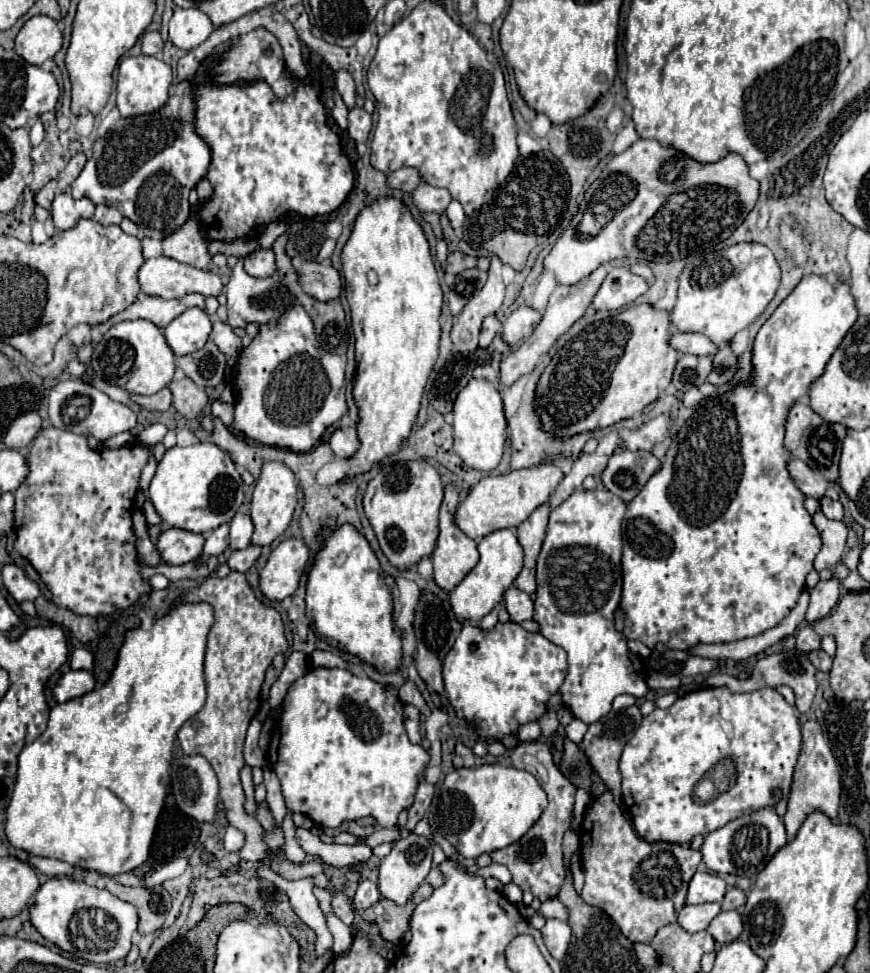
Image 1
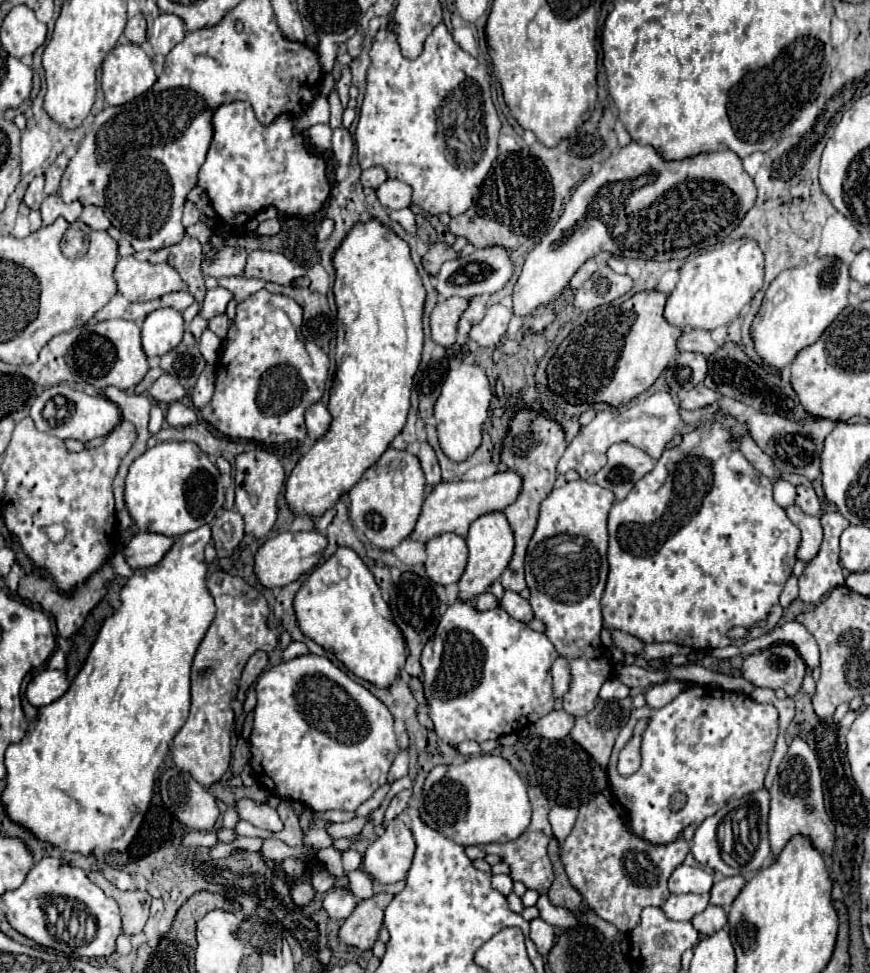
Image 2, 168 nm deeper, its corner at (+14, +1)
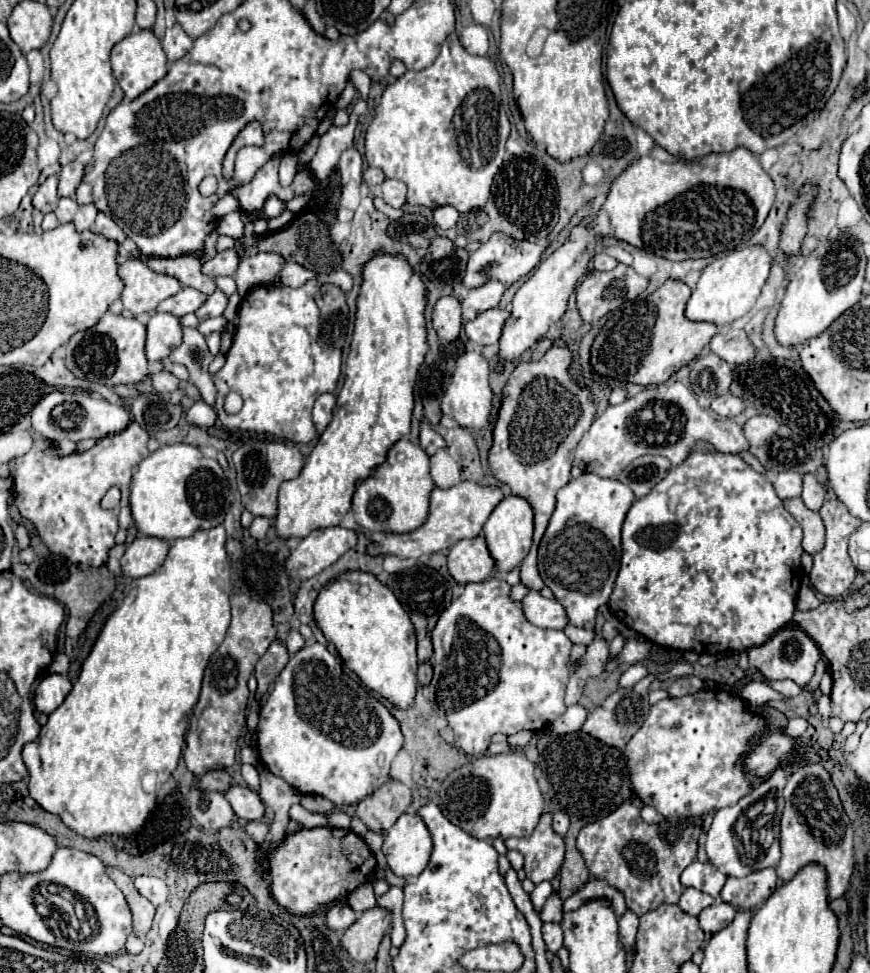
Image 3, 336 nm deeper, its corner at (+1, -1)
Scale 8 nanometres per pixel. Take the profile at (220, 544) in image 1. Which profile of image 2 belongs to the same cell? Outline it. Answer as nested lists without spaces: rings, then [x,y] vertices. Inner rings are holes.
[[[205,524],[177,538],[159,564],[133,572],[121,590],[121,608],[103,622],[89,658],[71,688],[59,700],[39,708],[39,716],[25,738],[11,744],[5,752],[7,786],[1,794],[5,812],[17,824],[25,824],[41,842],[63,852],[97,856],[101,872],[109,868],[105,864],[109,852],[127,850],[133,842],[150,807],[155,772],[169,750],[169,742],[189,714],[191,662],[215,618],[215,604],[205,586],[207,564],[203,550],[209,540],[211,528]]]

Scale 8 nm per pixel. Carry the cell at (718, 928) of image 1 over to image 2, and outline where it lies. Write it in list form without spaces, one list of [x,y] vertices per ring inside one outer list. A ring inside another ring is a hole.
[[[707,906],[691,920],[691,924],[701,936],[713,936],[713,932],[719,932],[727,926],[727,912],[721,906]]]

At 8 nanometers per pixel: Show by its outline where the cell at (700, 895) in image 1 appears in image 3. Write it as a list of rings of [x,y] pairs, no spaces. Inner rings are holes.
[[[694,860],[680,876],[684,886],[692,886],[696,890],[702,890],[714,898],[720,896],[720,890],[726,882],[726,874],[722,874],[714,864],[710,862],[698,862]]]

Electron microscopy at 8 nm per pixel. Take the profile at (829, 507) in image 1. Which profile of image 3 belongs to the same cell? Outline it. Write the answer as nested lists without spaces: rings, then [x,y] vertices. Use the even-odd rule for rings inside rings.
[[[804,474],[802,500],[810,510],[814,510],[814,512],[820,510],[820,506],[824,504],[824,492],[826,492],[826,488],[816,480],[814,474]]]

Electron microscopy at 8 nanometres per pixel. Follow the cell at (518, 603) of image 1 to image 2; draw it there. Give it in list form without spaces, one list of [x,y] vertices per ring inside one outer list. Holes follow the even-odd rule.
[[[505,590],[503,598],[501,598],[501,608],[505,608],[505,612],[509,612],[509,616],[519,622],[529,622],[533,618],[529,602],[523,600],[517,592]]]

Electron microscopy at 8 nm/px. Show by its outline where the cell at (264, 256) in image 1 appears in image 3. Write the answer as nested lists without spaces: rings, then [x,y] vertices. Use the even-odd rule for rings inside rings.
[[[224,250],[224,252],[218,252],[212,260],[202,264],[202,274],[210,276],[210,278],[234,276],[238,264],[240,264],[240,258],[238,258],[236,250]]]

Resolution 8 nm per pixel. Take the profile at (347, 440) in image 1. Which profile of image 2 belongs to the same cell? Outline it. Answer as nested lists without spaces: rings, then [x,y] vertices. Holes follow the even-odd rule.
[[[321,402],[309,406],[305,412],[305,424],[307,424],[307,434],[309,434],[311,442],[325,436],[325,432],[329,432],[329,428],[331,428],[331,414],[329,414],[327,406],[323,406]]]

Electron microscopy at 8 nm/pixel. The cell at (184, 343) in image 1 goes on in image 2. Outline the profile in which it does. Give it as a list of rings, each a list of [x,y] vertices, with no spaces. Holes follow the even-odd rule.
[[[161,308],[151,312],[141,330],[141,344],[147,356],[163,356],[181,342],[185,334],[185,320],[173,308]]]

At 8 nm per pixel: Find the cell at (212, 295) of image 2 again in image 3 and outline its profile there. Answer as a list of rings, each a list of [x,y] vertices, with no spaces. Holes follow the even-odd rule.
[[[214,290],[214,294],[210,294],[208,300],[194,314],[200,322],[206,320],[206,318],[212,318],[212,316],[222,316],[222,312],[226,310],[226,304],[228,304],[226,294],[220,292],[220,290]]]

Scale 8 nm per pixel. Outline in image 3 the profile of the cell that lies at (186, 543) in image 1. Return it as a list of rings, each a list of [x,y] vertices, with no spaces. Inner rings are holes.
[[[140,536],[124,552],[120,560],[122,574],[128,578],[142,578],[156,572],[168,554],[168,542],[160,538]]]

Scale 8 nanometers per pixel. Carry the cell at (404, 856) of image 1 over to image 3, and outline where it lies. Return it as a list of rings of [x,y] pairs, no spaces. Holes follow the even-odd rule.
[[[402,814],[388,830],[382,846],[396,876],[418,876],[430,860],[432,838],[420,814]]]

